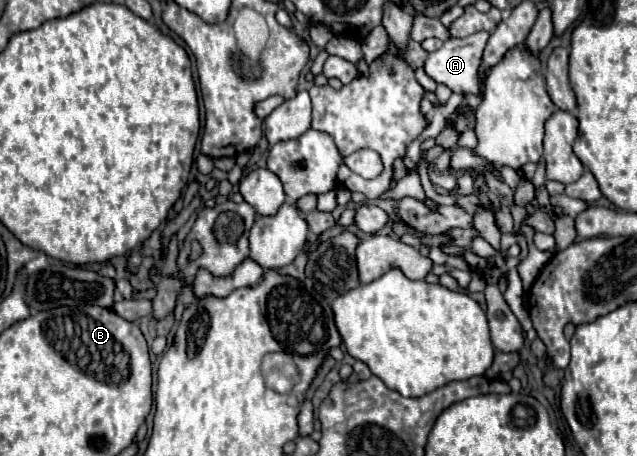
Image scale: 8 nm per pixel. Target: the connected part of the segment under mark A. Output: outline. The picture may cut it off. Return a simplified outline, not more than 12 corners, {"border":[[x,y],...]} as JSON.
{"border":[[490,32],[450,38],[426,74],[452,92],[478,94]]}

